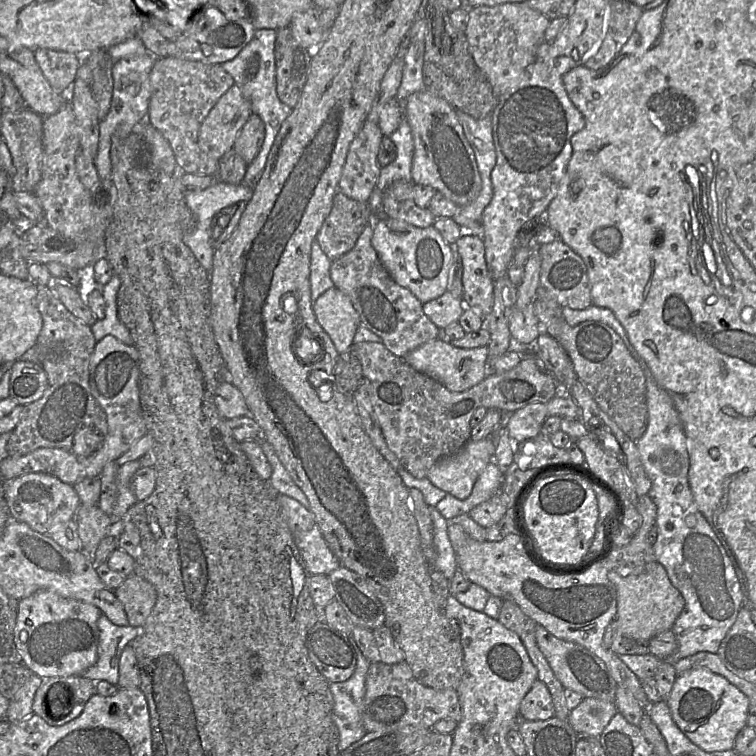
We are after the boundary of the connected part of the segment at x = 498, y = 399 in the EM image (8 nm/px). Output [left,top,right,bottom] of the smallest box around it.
[352,343,560,479]

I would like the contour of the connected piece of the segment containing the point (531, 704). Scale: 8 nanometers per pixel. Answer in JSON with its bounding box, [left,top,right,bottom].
[519,679,555,721]

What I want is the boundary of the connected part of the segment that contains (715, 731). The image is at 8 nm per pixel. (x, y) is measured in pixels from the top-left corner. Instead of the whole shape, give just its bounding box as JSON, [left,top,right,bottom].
[667,668,749,754]

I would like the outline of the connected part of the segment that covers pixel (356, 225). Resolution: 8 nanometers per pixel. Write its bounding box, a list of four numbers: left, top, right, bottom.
[316,190,374,261]

